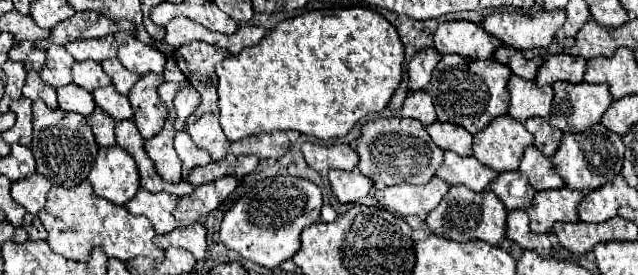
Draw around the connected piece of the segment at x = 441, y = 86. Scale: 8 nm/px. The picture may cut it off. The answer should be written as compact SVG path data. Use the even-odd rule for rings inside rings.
M449 54L443 56L435 66L431 82L425 86L425 92L433 98L437 120L459 124L467 132L475 134L483 130L493 118L507 114L509 76L511 76L509 66L497 60L465 60L465 56Z

